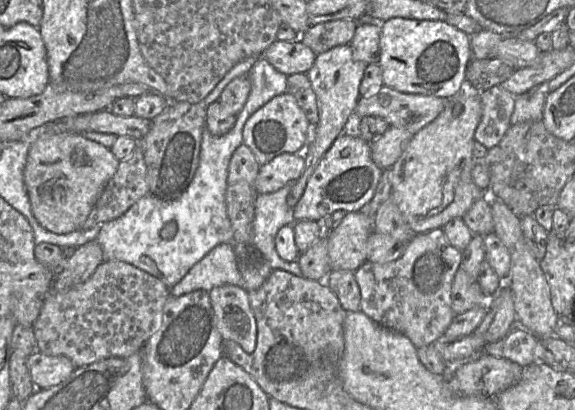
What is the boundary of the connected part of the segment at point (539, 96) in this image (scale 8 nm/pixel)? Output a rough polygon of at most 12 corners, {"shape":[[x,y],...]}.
{"shape":[[548,83],[515,96],[510,124],[541,121]]}

